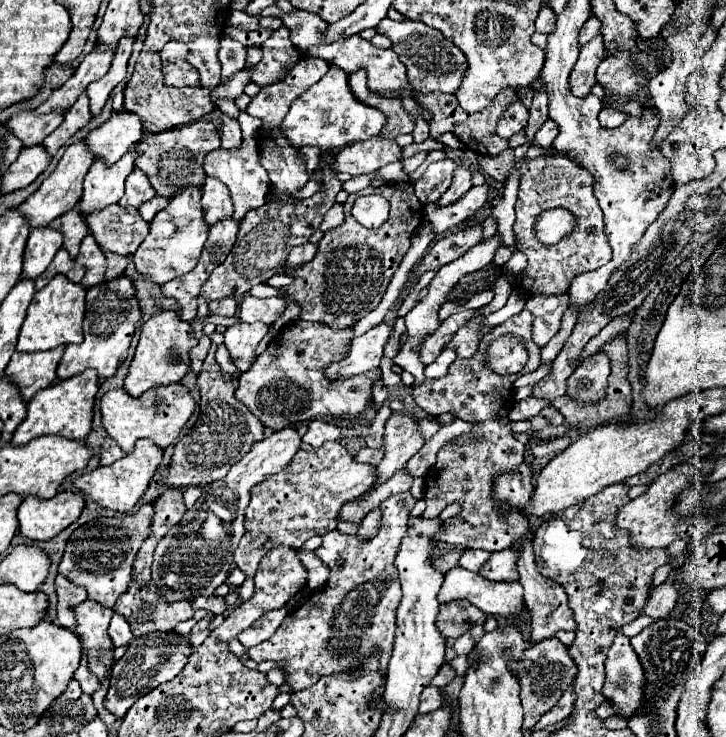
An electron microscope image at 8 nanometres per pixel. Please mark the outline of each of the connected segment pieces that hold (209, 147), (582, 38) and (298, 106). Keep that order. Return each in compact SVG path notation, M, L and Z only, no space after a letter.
M198 120L182 128L174 128L170 132L150 134L138 144L140 156L136 158L136 166L148 176L150 186L156 190L156 194L172 198L188 184L202 186L206 180L206 172L202 168L204 158L208 152L220 148L220 132L214 128L212 122Z
M588 18L586 20L586 24L582 26L582 32L578 34L578 44L580 46L584 46L584 44L588 44L594 36L598 36L600 34L600 22L598 22L598 18Z
M330 66L330 70L326 72L324 78L320 78L320 82L316 82L314 86L310 86L304 94L300 94L284 122L284 136L290 140L290 144L302 148L306 144L310 146L318 146L322 152L328 152L330 148L336 146L344 146L346 142L358 142L358 140L368 140L376 134L380 134L380 130L386 124L386 116L382 116L382 112L360 104L354 94L350 92L348 80L346 80L346 72L342 72L340 68Z

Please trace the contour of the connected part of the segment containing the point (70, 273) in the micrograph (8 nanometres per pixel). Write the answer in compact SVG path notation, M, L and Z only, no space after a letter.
M60 248L58 254L54 256L52 264L46 268L46 272L34 282L36 290L40 290L42 286L46 286L46 278L50 280L50 278L54 278L58 274L64 274L70 282L76 282L78 284L82 280L82 276L84 276L84 268L76 268L76 262L70 260L70 256L66 256L66 250L64 248Z

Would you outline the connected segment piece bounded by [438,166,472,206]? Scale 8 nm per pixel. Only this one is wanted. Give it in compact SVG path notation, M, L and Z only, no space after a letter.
M458 166L454 170L454 178L452 178L452 186L444 192L444 196L438 200L438 206L448 206L452 202L456 202L458 198L462 198L468 190L472 188L472 174L468 168Z

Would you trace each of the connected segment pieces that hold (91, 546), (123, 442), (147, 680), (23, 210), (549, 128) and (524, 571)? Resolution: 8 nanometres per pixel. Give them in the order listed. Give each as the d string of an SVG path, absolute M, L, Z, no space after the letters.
M142 504L140 510L126 518L94 518L94 524L80 526L72 532L58 572L70 582L88 588L88 598L112 608L122 592L126 592L132 574L132 562L140 544L148 538L154 506Z
M170 384L166 388L152 388L150 392L144 392L140 398L128 396L126 390L110 390L100 400L102 406L102 422L110 438L114 438L124 452L134 450L134 442L138 438L150 438L160 448L170 446L182 428L186 426L188 418L194 412L194 398L188 394L188 388L184 384Z
M174 630L172 632L152 632L146 636L134 638L128 644L126 654L114 664L112 678L110 678L110 690L106 694L104 706L116 718L122 718L138 698L146 696L156 686L174 680L184 670L190 654L192 654L192 646L190 646L188 636L176 634Z
M84 140L66 148L66 152L64 152L62 160L58 162L56 170L42 182L42 186L26 202L22 202L18 206L18 212L28 220L30 228L48 226L54 218L70 212L78 204L78 200L82 196L82 180L84 180L86 172L90 170L92 162L94 162L94 156L90 156L90 152L86 152Z
M546 120L546 122L542 124L542 128L538 130L538 134L536 134L536 138L534 138L534 144L546 148L548 154L556 154L558 150L552 148L552 142L554 142L556 134L558 134L558 126L556 126L552 120Z
M526 542L522 552L520 552L520 560L518 560L518 572L520 572L520 584L524 586L524 600L526 606L530 610L532 616L532 640L540 642L544 638L552 638L554 632L558 630L576 630L576 620L572 616L572 610L566 602L566 592L562 590L560 584L554 584L552 580L546 580L534 564L534 552L530 552L530 544Z

